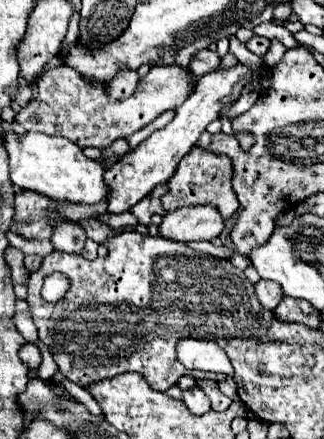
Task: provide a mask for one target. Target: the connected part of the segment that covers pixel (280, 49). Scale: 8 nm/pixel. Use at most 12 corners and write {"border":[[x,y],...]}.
{"border":[[272,40],[264,62],[272,68],[282,60],[286,46]]}

